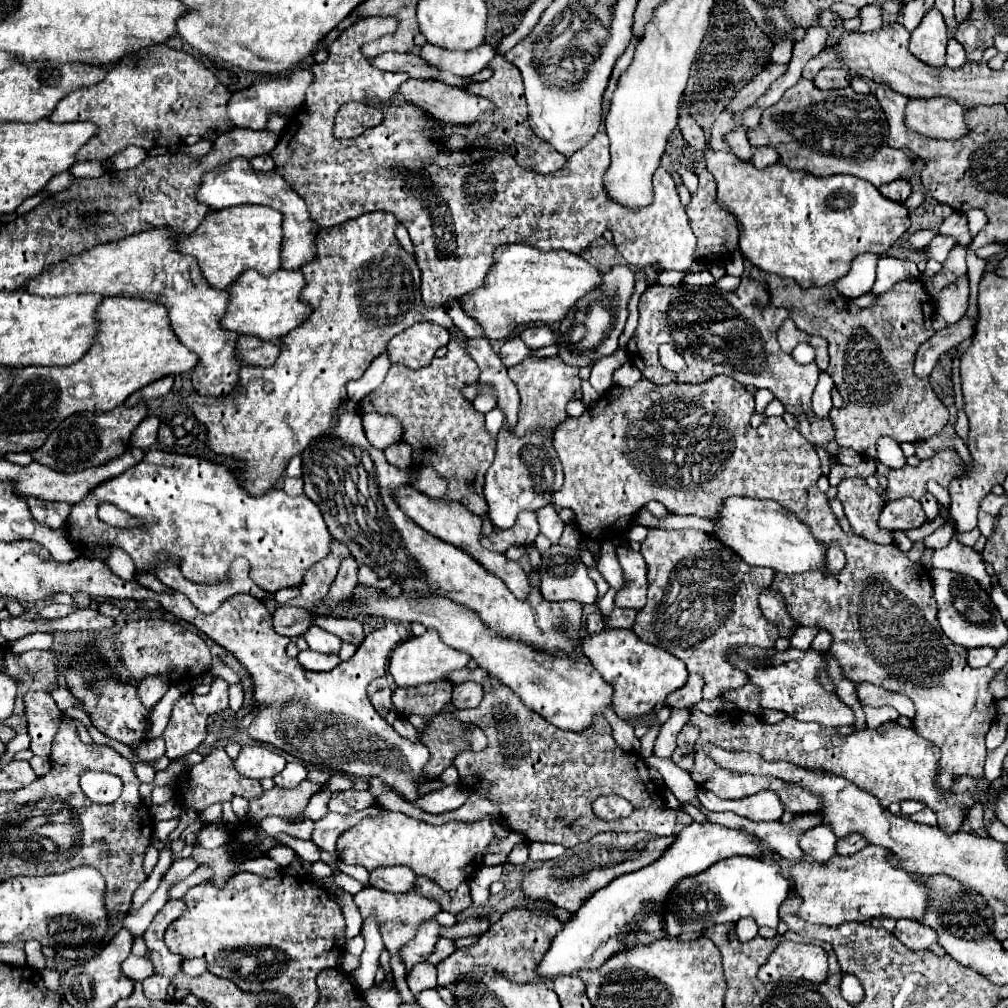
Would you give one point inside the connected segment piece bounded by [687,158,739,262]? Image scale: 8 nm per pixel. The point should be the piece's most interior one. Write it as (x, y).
(716, 232)

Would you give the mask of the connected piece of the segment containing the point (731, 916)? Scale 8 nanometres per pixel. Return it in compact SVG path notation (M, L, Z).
M733 856L713 864L707 872L681 880L667 904L667 934L671 938L685 936L685 940L699 938L703 928L723 922L737 922L741 918L755 918L759 926L777 928L779 906L789 896L791 882L781 874L779 864L769 864L751 856Z

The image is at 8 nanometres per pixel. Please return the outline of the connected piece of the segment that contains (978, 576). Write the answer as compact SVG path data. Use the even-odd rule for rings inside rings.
M951 540L945 548L935 550L929 562L931 568L947 568L947 570L955 570L955 572L963 572L971 578L975 578L979 582L979 586L991 594L993 586L991 586L991 576L985 572L981 554L975 552L969 546L959 544L957 540Z

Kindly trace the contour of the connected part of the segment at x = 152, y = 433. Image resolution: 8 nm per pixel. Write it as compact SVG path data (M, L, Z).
M155 416L145 418L133 432L131 436L131 446L141 448L141 450L149 450L155 442L157 442L157 430L161 426L161 420Z

